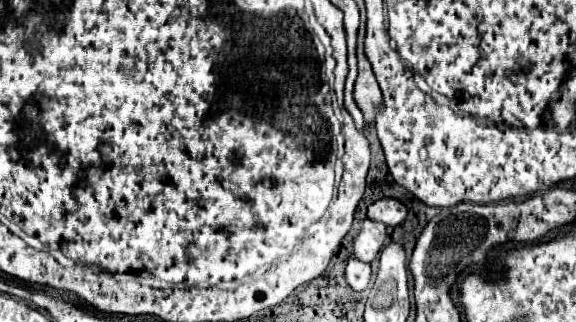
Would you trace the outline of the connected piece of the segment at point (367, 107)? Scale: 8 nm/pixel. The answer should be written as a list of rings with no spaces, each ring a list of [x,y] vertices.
[[[361,30],[359,36],[361,36],[359,42],[357,42],[359,76],[355,80],[353,96],[355,96],[355,102],[357,102],[357,106],[361,108],[361,112],[365,116],[365,122],[371,124],[375,120],[375,112],[377,112],[377,106],[381,102],[381,90],[379,90],[379,84],[375,82],[375,72],[371,70],[371,64],[367,62],[367,56],[365,56],[365,48],[363,48],[365,32]]]

